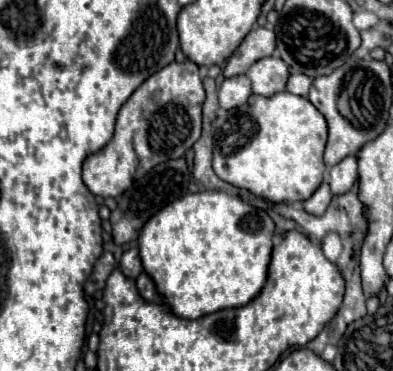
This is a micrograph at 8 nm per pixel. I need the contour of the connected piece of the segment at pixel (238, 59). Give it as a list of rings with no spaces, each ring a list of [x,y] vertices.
[[[254,28],[240,48],[230,56],[226,68],[224,68],[224,78],[232,78],[238,74],[246,74],[246,70],[260,58],[272,56],[276,48],[276,34],[268,28]]]

